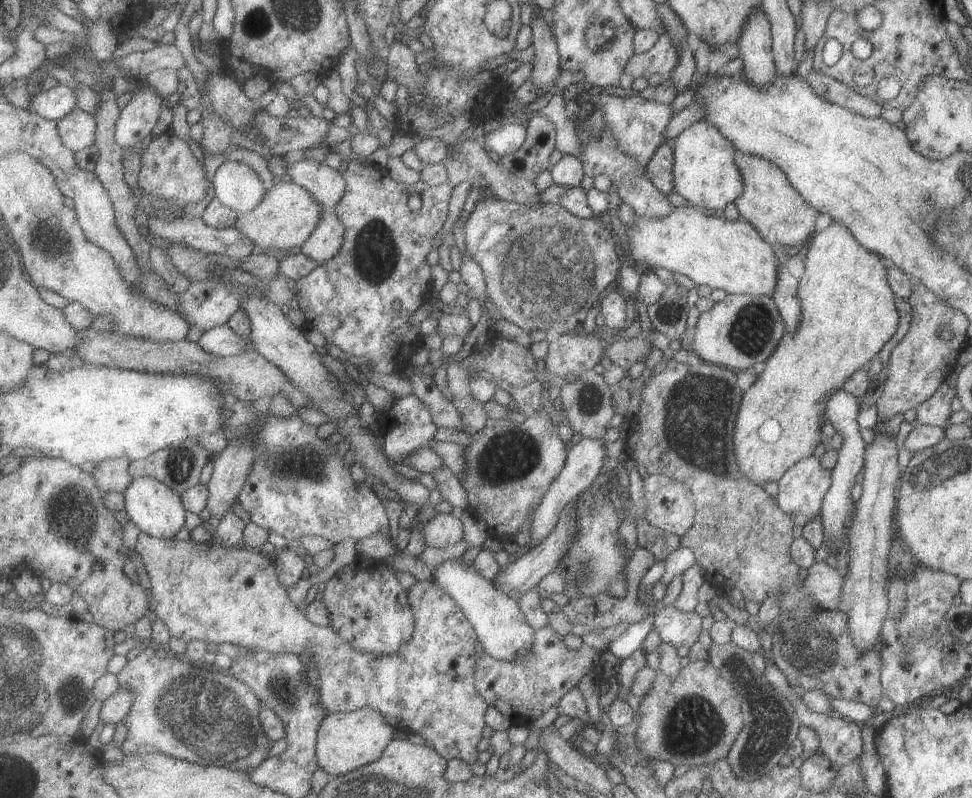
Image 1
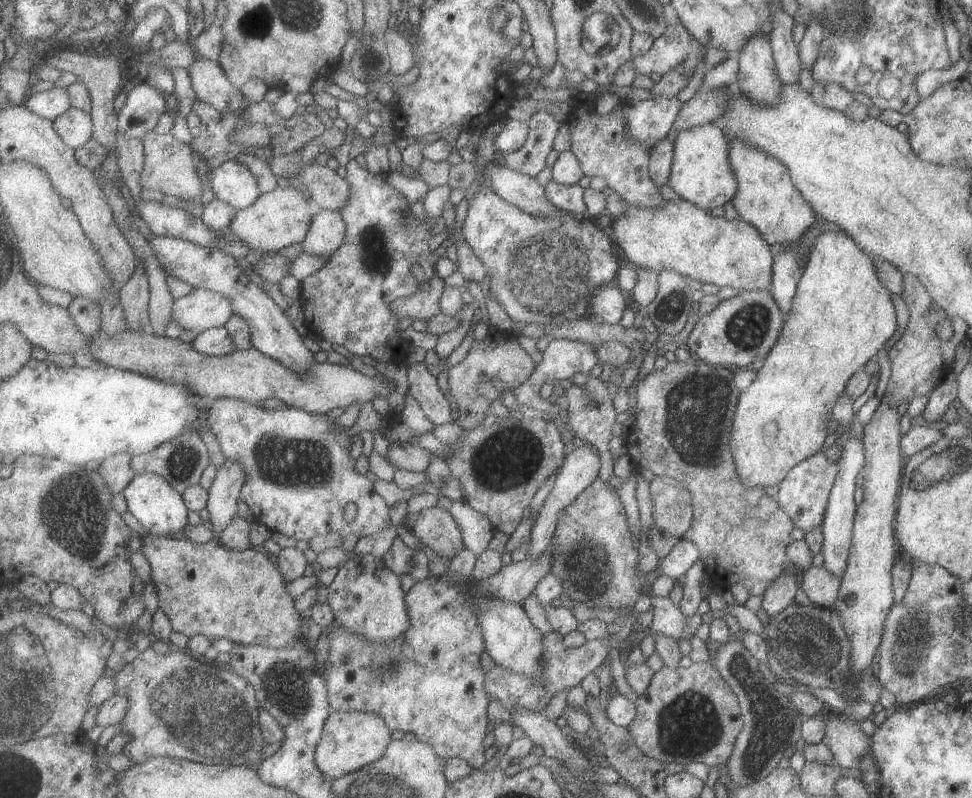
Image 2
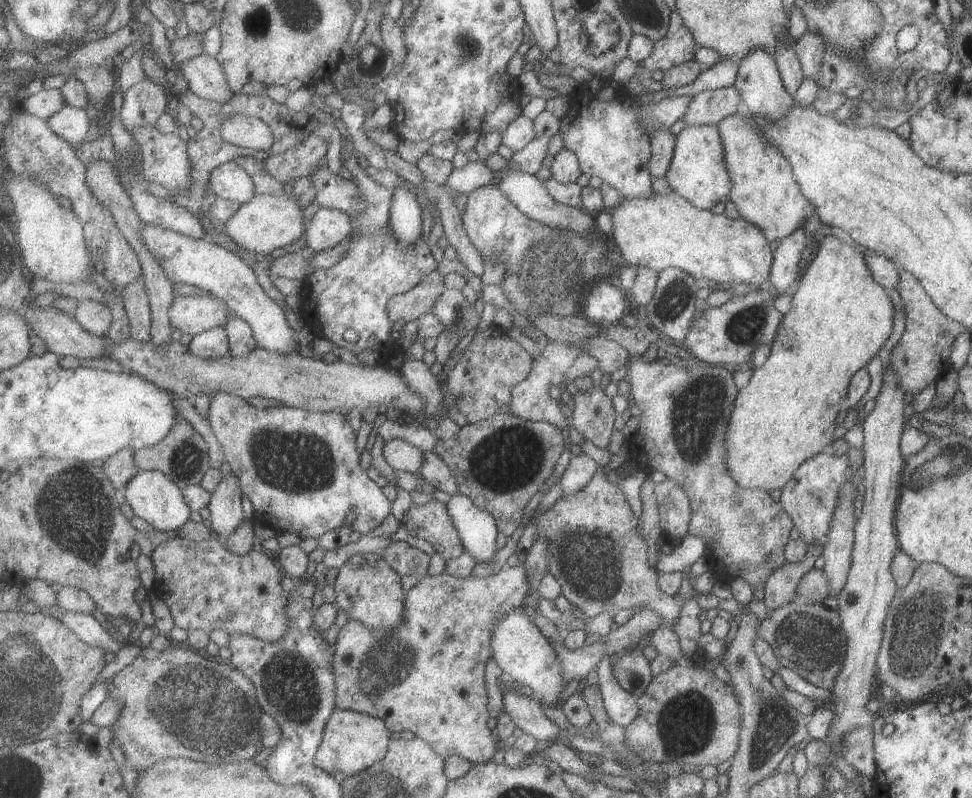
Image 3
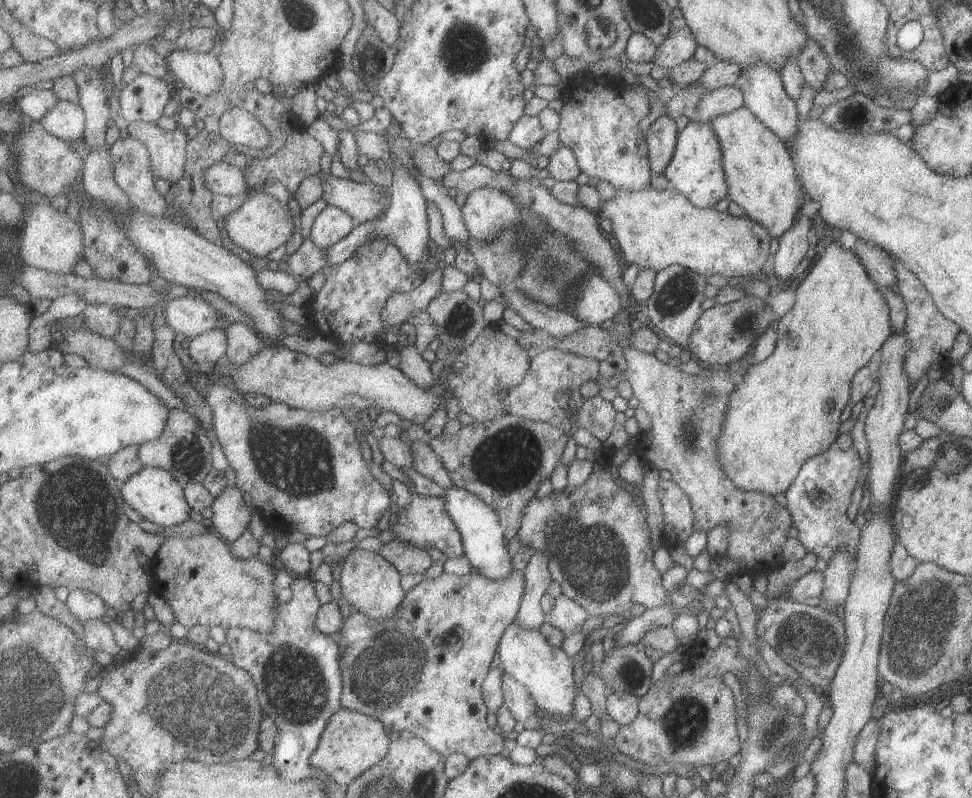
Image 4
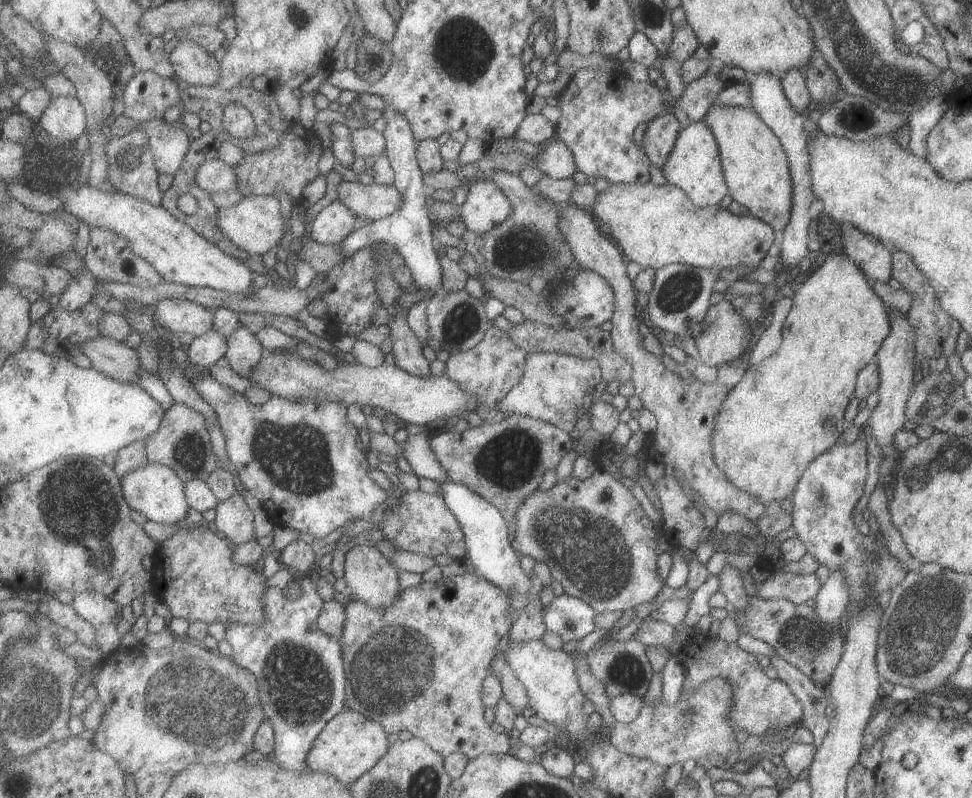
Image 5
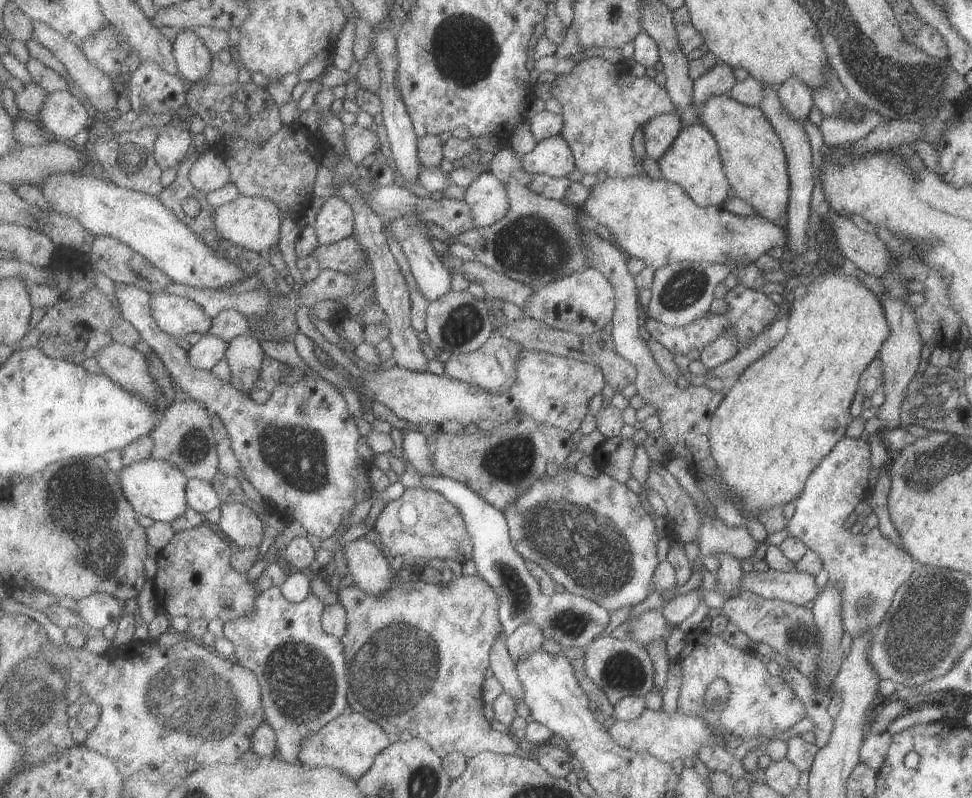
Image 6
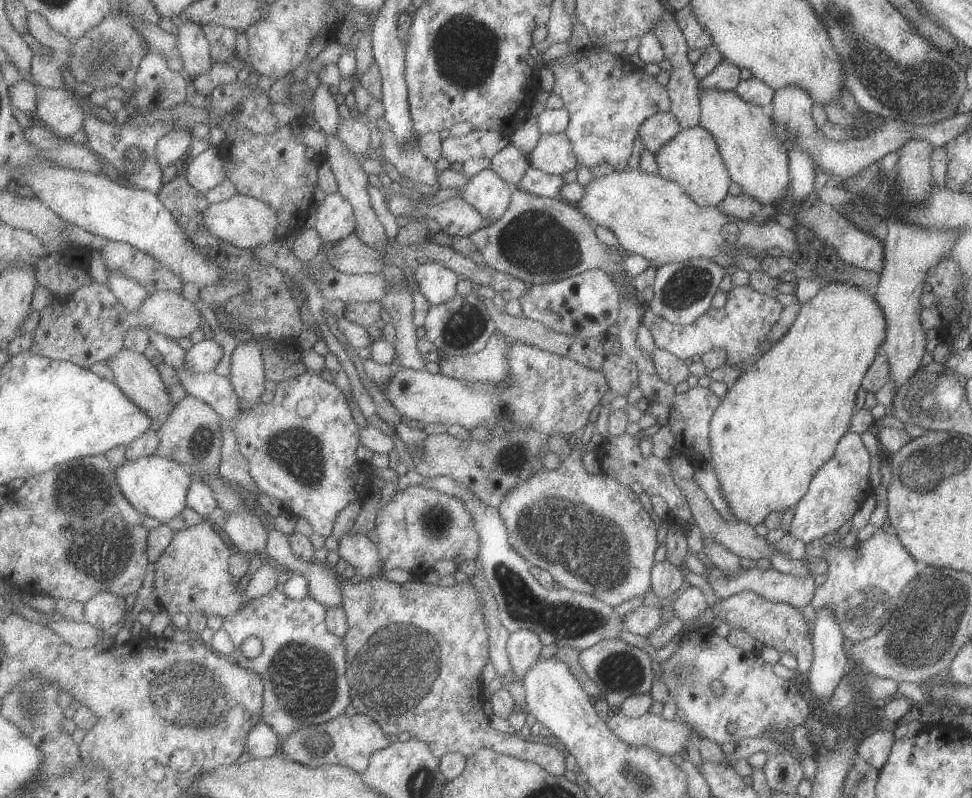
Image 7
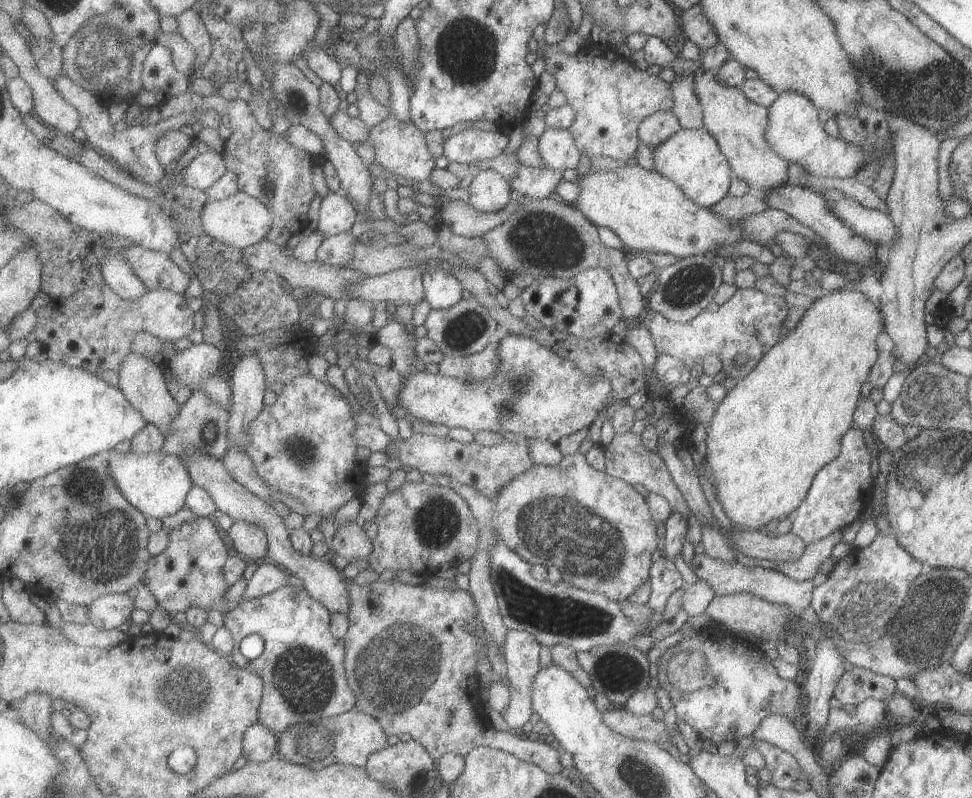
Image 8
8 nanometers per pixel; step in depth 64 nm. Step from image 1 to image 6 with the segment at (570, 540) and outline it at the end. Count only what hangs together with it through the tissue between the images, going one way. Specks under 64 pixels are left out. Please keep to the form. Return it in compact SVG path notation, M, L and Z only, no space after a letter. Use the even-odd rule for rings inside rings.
M477 574L455 576L448 583L395 582L389 594L381 598L363 592L354 583L339 589L340 603L348 614L347 634L342 641L349 666L350 710L370 718L389 734L400 735L406 730L412 737L426 740L443 758L453 752L463 753L468 759L483 751L500 755L516 755L519 749L525 752L511 731L493 730L485 718L485 674L491 666L493 644L505 632L499 620L501 598L491 584Z

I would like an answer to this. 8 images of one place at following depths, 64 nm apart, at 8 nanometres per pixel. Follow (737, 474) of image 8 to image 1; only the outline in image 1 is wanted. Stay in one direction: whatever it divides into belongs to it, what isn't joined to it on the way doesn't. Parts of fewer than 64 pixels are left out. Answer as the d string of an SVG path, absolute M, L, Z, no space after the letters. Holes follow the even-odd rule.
M831 221L829 226L823 230L823 232L816 233L811 238L811 244L807 254L805 254L805 271L803 276L798 279L798 292L797 299L800 305L801 319L794 334L785 333L776 350L769 356L769 359L764 362L765 368L763 372L757 376L754 384L744 391L742 395L739 411L737 412L737 419L735 422L735 431L732 442L734 443L734 454L736 457L736 464L739 471L746 476L748 480L751 480L757 485L762 485L767 482L777 482L779 478L799 460L811 457L816 446L824 439L821 432L821 425L824 420L825 402L830 394L842 389L843 382L854 374L856 371L861 370L864 365L870 363L870 361L877 356L883 345L894 335L897 329L897 310L895 309L895 296L891 291L889 285L886 282L886 266L880 261L877 254L871 253L869 250L862 248L851 235L851 232L838 221ZM765 420L779 420L781 422L781 436L773 442L773 444L767 444L765 440L759 438L759 432L757 428L765 422Z

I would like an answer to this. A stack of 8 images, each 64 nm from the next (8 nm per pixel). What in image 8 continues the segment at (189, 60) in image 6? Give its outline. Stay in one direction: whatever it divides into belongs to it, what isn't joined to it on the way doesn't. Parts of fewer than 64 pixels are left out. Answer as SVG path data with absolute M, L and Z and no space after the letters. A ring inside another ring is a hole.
M200 7L189 8L178 17L180 29L179 33L189 42L189 46L197 52L198 71L196 75L200 75L204 71L204 65L212 59L214 52L214 40L207 28L205 15L200 11Z

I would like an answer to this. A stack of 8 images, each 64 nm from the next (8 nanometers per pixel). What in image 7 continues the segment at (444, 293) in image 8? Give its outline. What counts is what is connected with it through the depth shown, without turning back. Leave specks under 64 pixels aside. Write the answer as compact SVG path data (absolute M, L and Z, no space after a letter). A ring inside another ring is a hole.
M425 262L414 274L419 280L421 292L427 296L432 306L441 306L459 294L457 286L460 277L439 262Z

